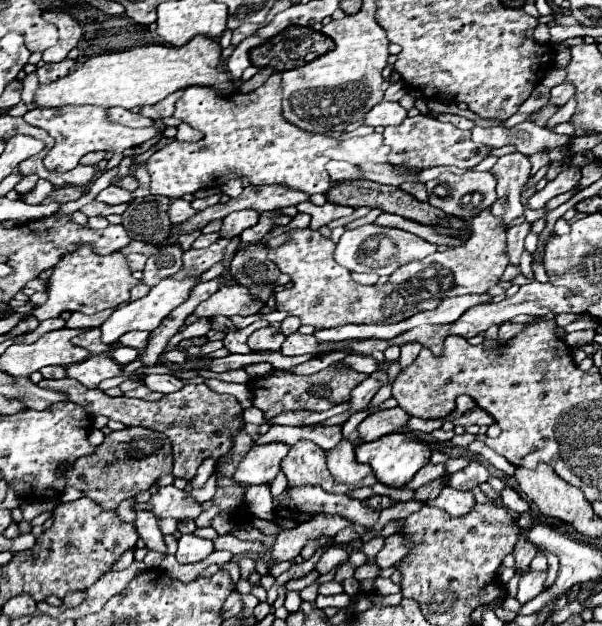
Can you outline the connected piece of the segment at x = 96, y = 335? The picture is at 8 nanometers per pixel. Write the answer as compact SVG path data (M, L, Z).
M92 328L88 332L84 332L82 336L74 338L74 344L90 350L92 354L100 354L100 352L110 352L114 346L104 346L104 342L100 340L100 328Z

